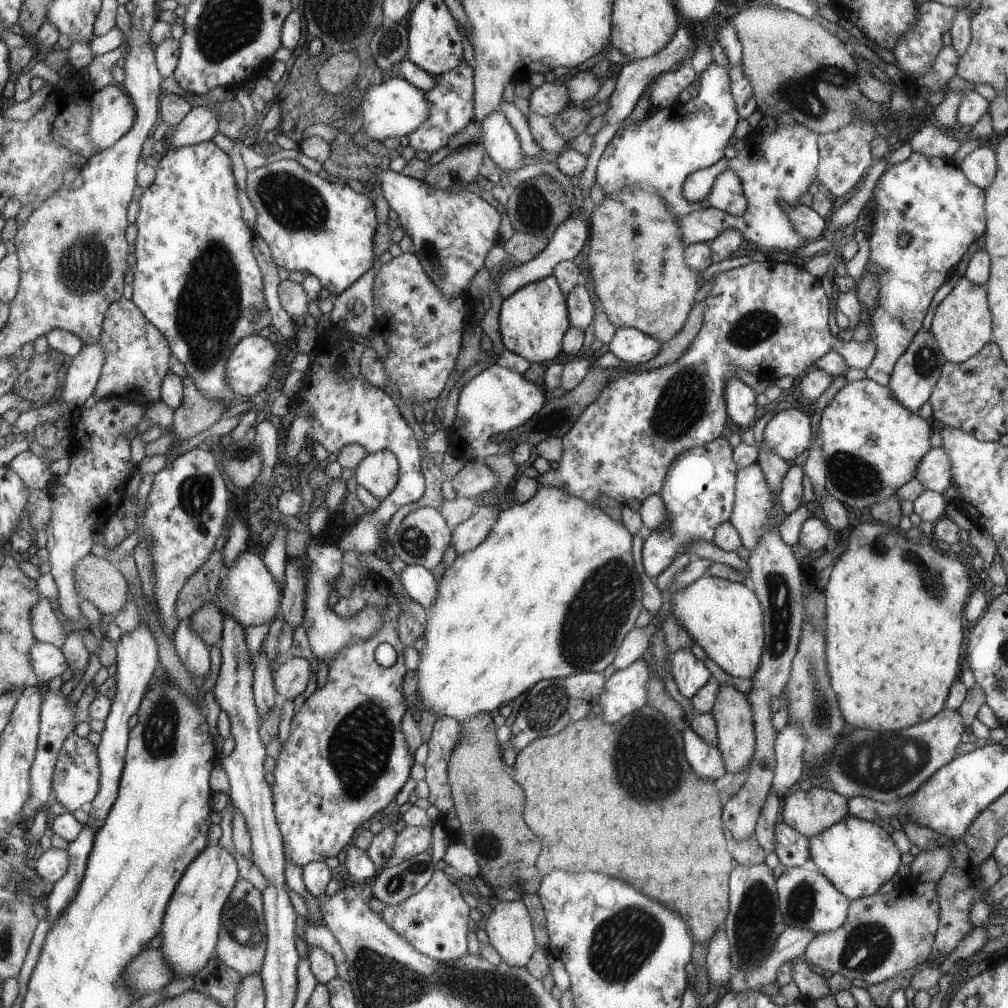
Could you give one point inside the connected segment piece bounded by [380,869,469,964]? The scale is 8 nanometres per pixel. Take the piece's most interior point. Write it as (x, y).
(434, 920)

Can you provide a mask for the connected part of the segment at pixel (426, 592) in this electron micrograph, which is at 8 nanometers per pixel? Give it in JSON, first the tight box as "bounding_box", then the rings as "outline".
{"bounding_box":[399,565,437,609],"outline":[[[407,565],[399,572],[403,592],[421,608],[428,609],[437,596],[437,580],[421,565]]]}

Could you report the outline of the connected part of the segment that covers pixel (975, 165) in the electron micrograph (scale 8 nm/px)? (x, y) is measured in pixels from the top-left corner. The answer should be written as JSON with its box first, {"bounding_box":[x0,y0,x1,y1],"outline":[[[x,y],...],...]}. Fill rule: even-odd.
{"bounding_box":[958,145,997,190],"outline":[[[983,145],[975,148],[971,154],[967,154],[958,165],[960,170],[964,171],[965,178],[981,190],[985,190],[995,178],[997,168],[995,152]]]}

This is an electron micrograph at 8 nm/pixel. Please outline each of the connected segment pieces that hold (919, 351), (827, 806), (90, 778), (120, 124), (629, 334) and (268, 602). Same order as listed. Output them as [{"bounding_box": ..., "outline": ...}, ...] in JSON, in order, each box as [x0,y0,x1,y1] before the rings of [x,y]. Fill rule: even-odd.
[{"bounding_box":[886,328,944,412],"outline":[[[921,328],[921,330],[917,330],[911,344],[896,362],[895,368],[889,377],[889,382],[886,384],[889,390],[892,391],[893,398],[897,398],[897,402],[901,402],[909,412],[916,412],[917,408],[927,401],[929,395],[933,392],[944,362],[939,346],[937,346],[935,338],[931,336],[929,329]]]},{"bounding_box":[779,787,848,838],"outline":[[[821,787],[797,790],[781,799],[779,821],[811,838],[848,815],[848,800]]]},{"bounding_box":[52,732,101,812],"outline":[[[74,732],[71,733],[59,753],[52,781],[56,800],[68,811],[75,812],[79,808],[87,808],[90,802],[95,800],[101,788],[98,746],[95,746],[87,737],[80,738]]]},{"bounding_box":[89,82,133,150],"outline":[[[115,82],[103,83],[93,93],[93,118],[89,140],[99,150],[119,142],[133,126],[133,106],[125,88]]]},{"bounding_box":[606,327,661,364],"outline":[[[633,327],[616,328],[606,350],[623,362],[643,364],[659,352],[661,343]]]},{"bounding_box":[212,552,281,627],"outline":[[[244,552],[239,558],[235,558],[222,571],[217,592],[212,601],[223,616],[233,618],[243,627],[269,623],[275,618],[277,606],[280,605],[281,592],[261,559],[259,555],[251,552]]]}]

